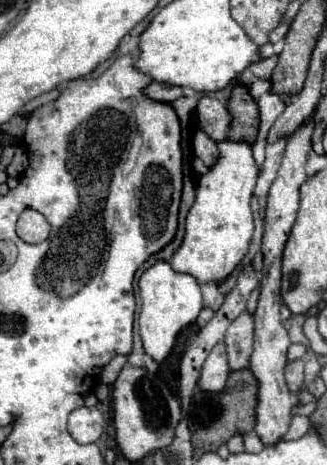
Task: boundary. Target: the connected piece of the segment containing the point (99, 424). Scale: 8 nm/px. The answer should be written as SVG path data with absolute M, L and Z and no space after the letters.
M79 407L69 415L69 433L81 445L95 443L103 433L103 425L105 421L97 407Z

